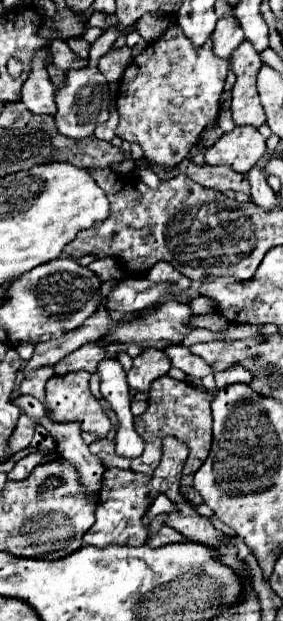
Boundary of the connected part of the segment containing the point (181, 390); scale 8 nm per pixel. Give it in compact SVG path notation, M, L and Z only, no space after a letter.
M168 375L158 377L152 385L150 385L150 399L148 401L160 401L160 403L152 403L148 405L148 409L134 417L134 429L136 433L144 439L144 453L136 459L132 459L132 469L152 475L154 469L160 463L160 455L162 455L162 439L166 435L174 435L180 441L186 441L190 447L190 457L184 465L184 473L182 473L182 495L192 501L192 505L200 505L204 503L202 497L192 489L192 477L196 473L196 469L200 469L200 465L206 461L208 453L210 453L210 445L212 445L212 411L210 411L210 403L212 403L214 393L204 391L204 389L196 389L184 381L176 381Z

